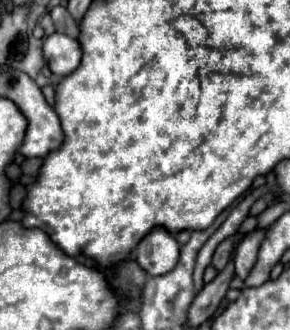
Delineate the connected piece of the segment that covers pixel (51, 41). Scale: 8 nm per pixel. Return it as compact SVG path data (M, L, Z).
M54 32L44 38L42 52L46 66L54 76L66 76L74 72L82 60L82 50L78 40L60 32Z

